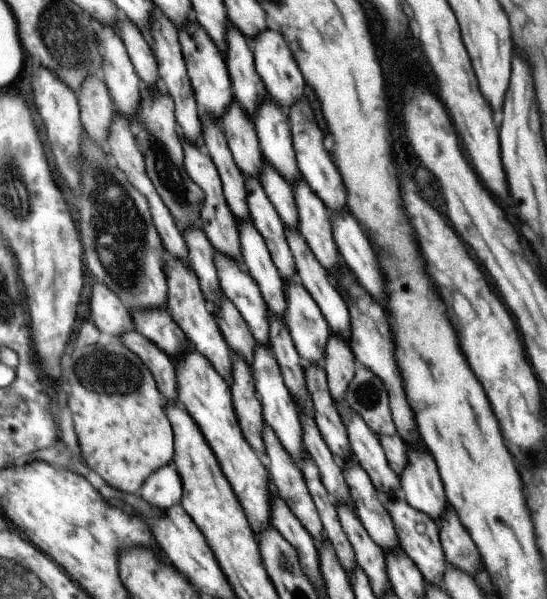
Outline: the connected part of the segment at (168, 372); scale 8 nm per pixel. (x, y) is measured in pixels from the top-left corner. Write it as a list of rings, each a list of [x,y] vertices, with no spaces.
[[[134,329],[124,331],[118,340],[147,365],[167,402],[177,402],[174,364],[167,353]]]

